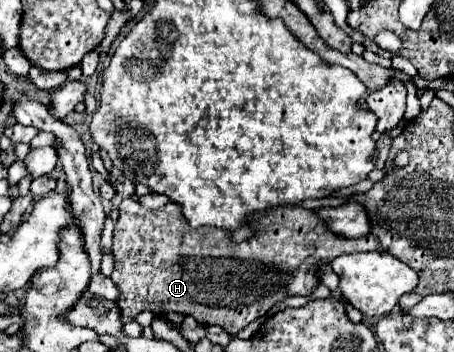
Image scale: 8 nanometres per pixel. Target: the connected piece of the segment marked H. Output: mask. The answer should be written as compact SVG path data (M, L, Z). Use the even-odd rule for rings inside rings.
M122 199L120 203L120 217L114 227L114 271L110 279L118 287L118 307L126 321L134 319L142 311L152 311L154 315L168 315L168 313L182 313L194 317L200 325L218 325L226 329L230 335L242 331L250 321L260 319L268 313L268 309L286 297L304 295L310 297L316 287L320 285L320 265L330 265L332 259L344 253L354 251L378 251L384 253L382 245L378 245L378 237L368 233L360 239L338 237L330 233L324 221L312 211L304 207L282 207L272 209L272 213L262 213L254 219L256 235L242 243L232 243L230 237L222 229L202 227L192 229L188 221L182 217L180 205L168 203L156 211L142 207L134 199ZM308 235L314 235L310 243Z

